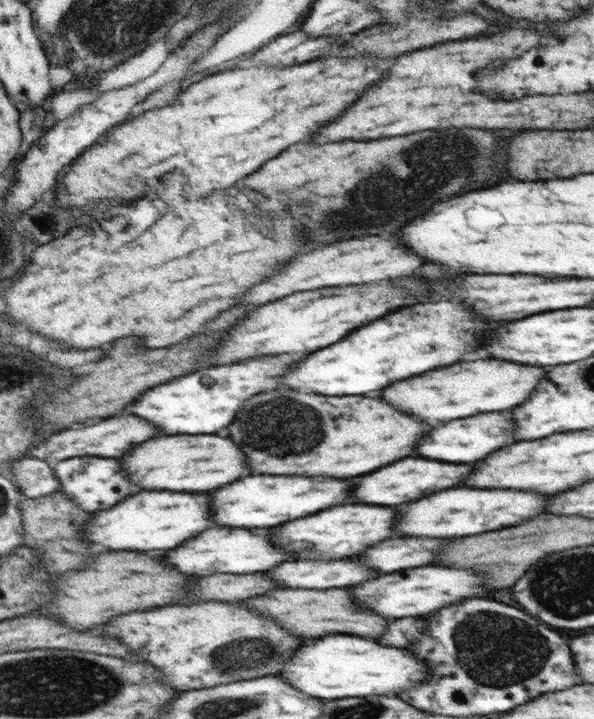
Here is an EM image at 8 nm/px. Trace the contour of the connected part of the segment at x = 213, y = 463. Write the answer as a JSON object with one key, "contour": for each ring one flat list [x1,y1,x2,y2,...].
{"contour":[[214,434,152,438,150,442,134,445,120,460,126,460,126,468,130,468,130,480,134,480,144,490,206,492,248,476,248,464,238,446,230,438]]}

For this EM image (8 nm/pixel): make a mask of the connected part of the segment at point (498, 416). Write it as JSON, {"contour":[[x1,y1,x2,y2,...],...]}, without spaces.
{"contour":[[486,412,478,416,470,416,466,420,454,420,450,424,444,424,440,428,430,430,422,444,418,444,416,454,428,460,446,460,454,464,466,464,466,462,476,462,480,458,486,458,498,448,504,448,510,444,512,438,512,414,510,412]]}

